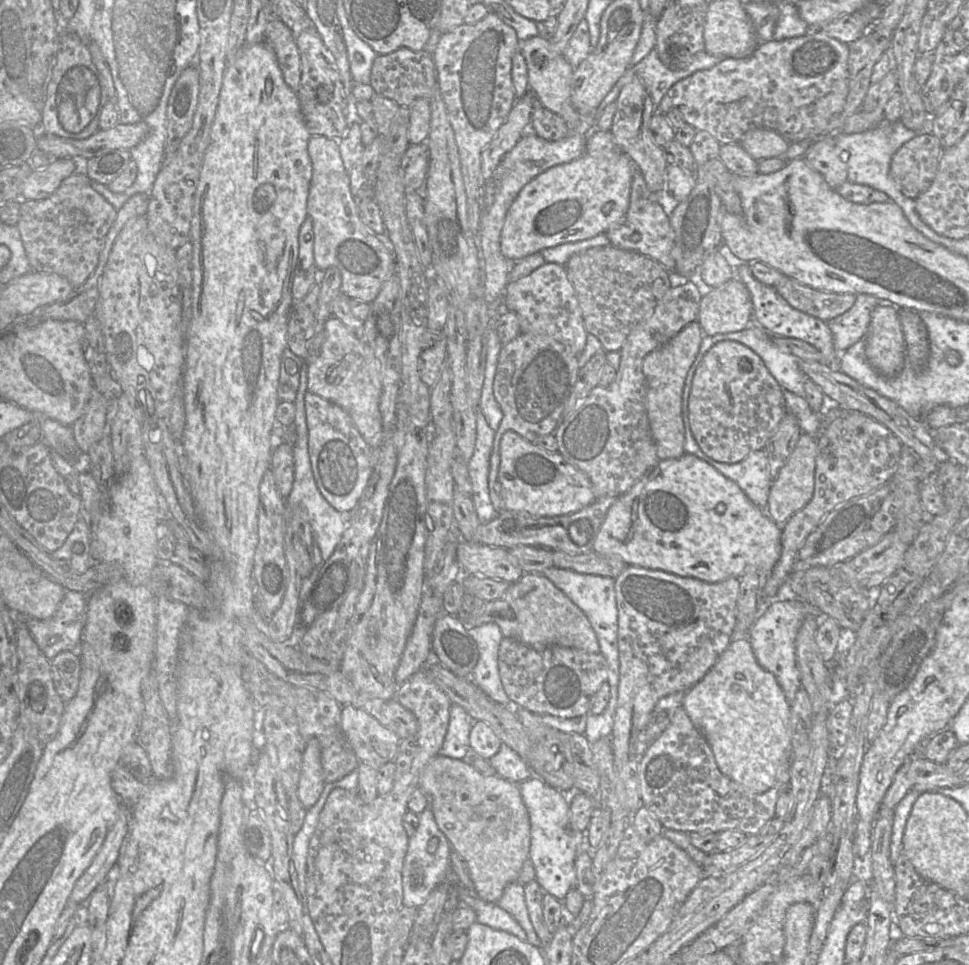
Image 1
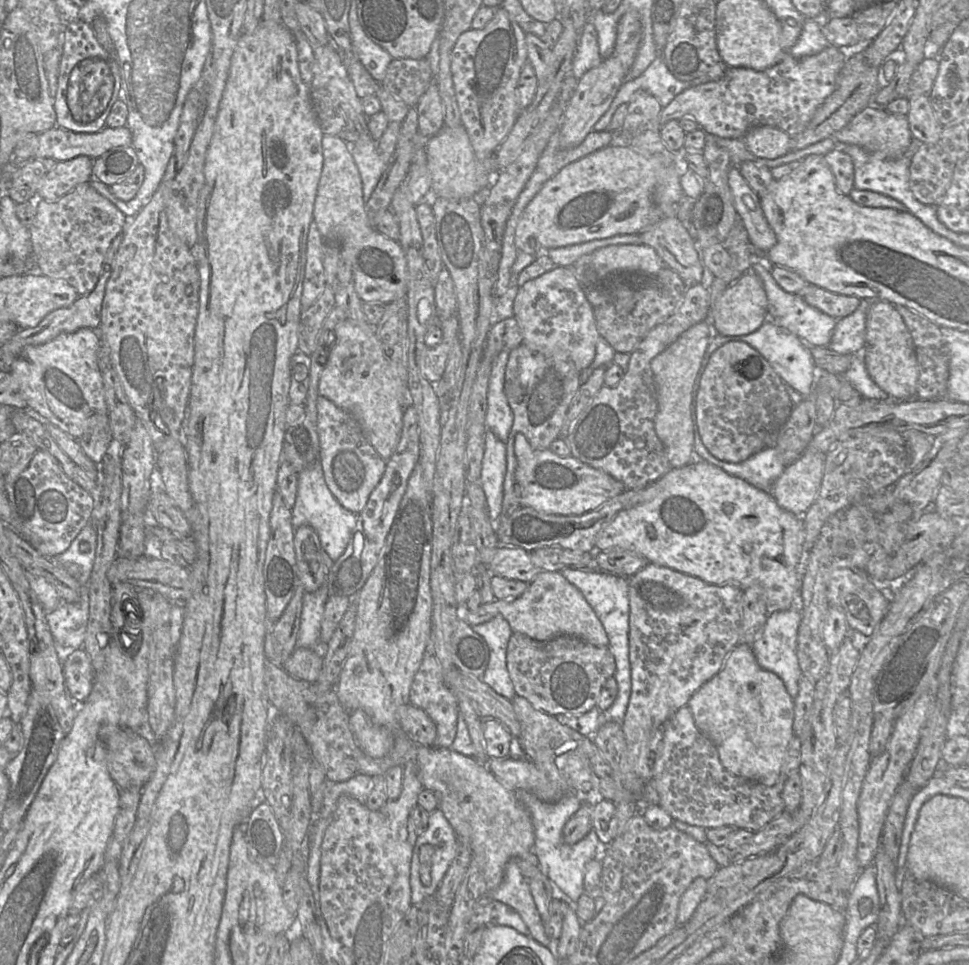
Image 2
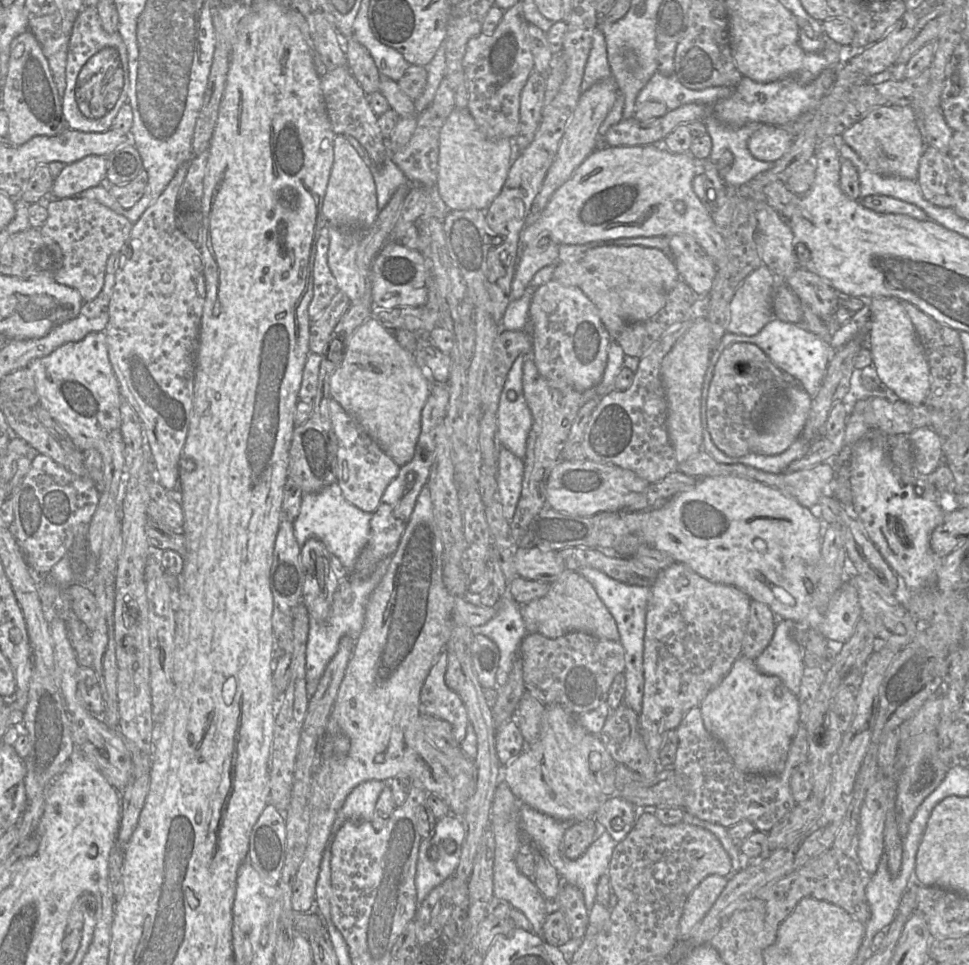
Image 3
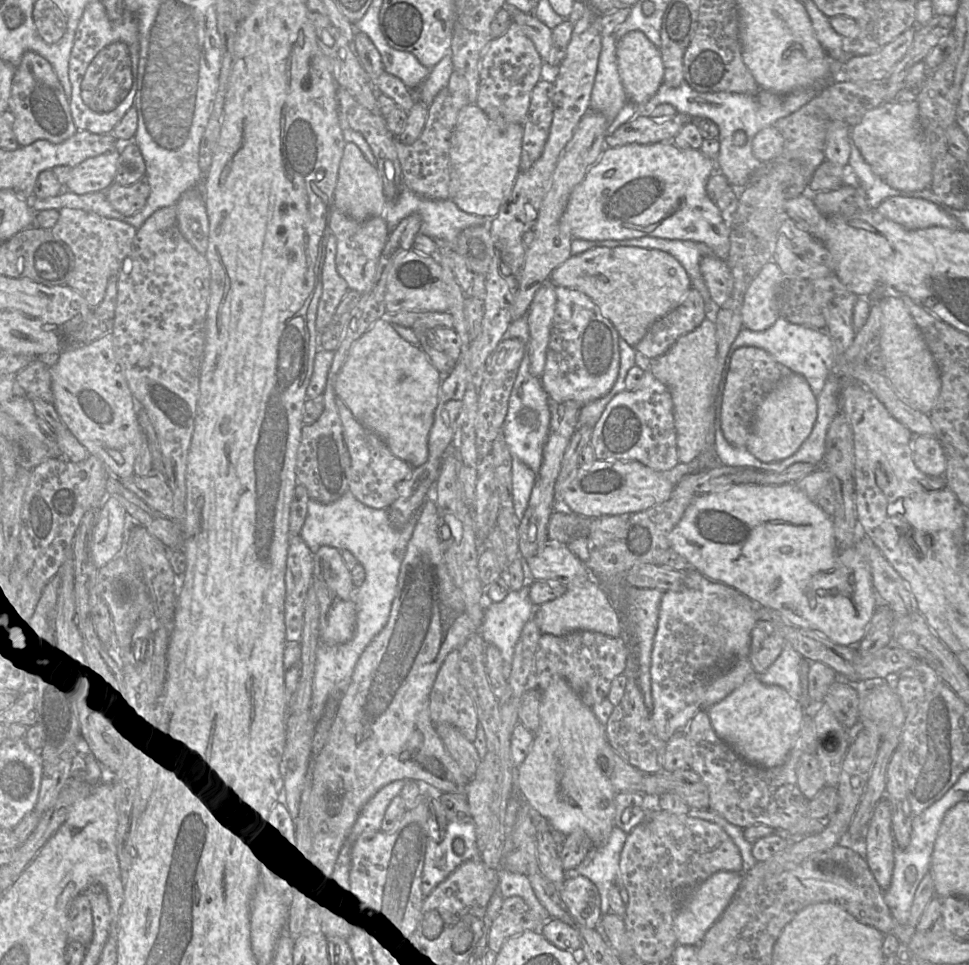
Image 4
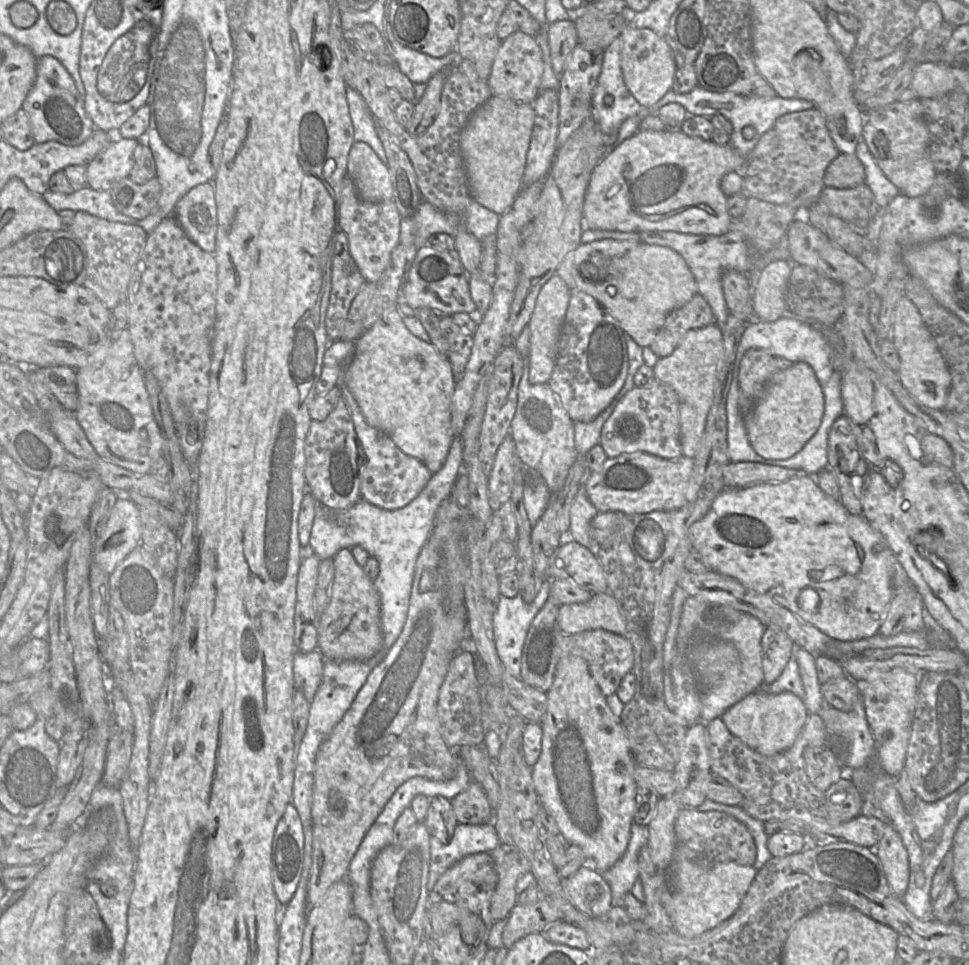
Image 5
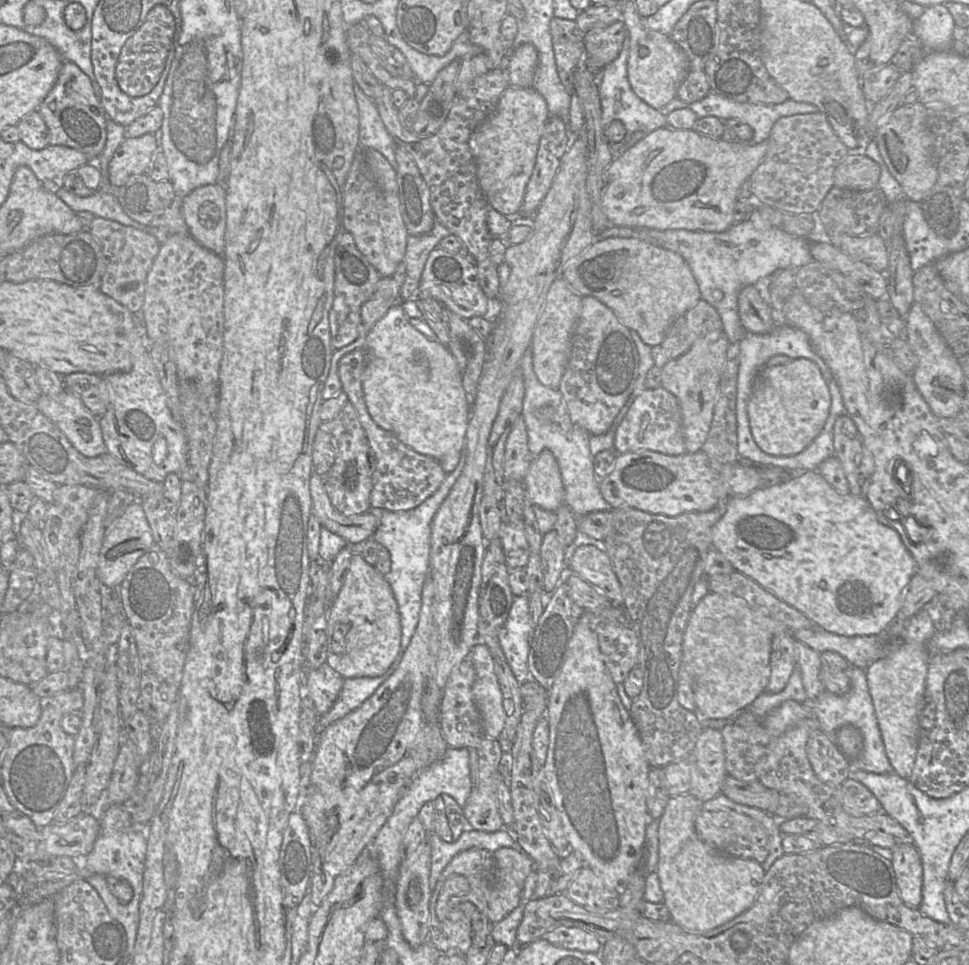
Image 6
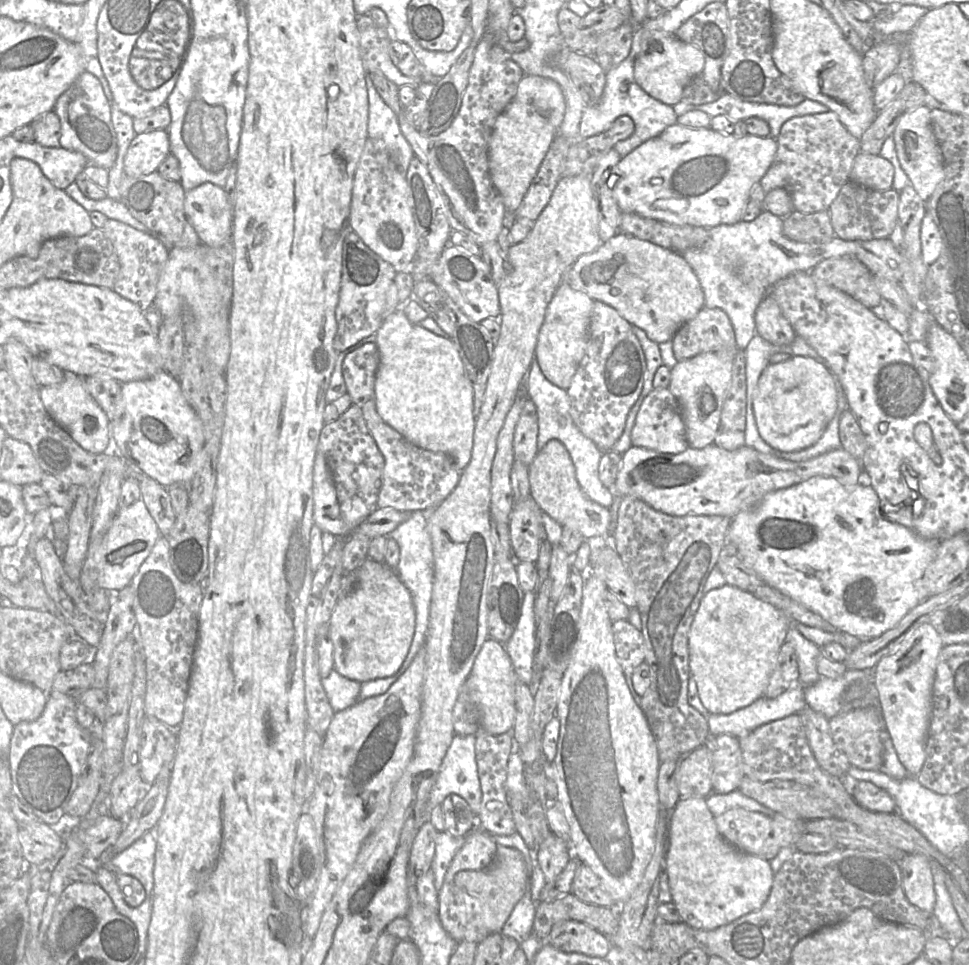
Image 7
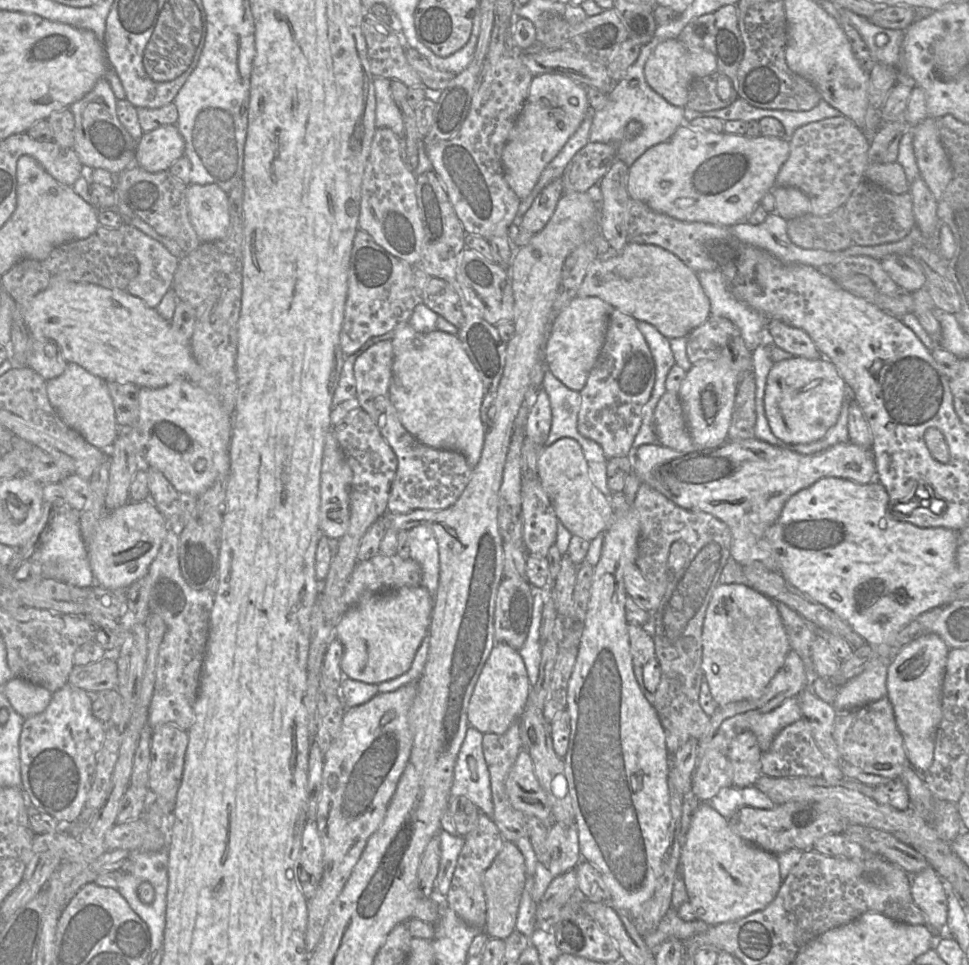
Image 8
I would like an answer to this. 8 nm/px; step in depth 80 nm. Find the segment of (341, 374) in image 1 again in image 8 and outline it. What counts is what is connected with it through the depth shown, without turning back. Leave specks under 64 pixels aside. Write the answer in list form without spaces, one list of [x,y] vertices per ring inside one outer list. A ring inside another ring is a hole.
[[[400,324],[391,332],[390,341],[393,346],[393,363],[389,394],[404,428],[428,447],[463,454],[468,465],[475,467],[485,441],[485,426],[481,419],[485,389],[458,337],[438,330],[420,333],[409,324]]]

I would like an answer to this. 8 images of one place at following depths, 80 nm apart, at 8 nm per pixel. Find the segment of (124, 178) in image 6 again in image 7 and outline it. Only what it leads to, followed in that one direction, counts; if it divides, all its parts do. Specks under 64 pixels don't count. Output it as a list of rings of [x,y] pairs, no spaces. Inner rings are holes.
[[[166,129],[137,134],[124,157],[124,174],[138,177],[156,172],[168,155],[170,143]]]

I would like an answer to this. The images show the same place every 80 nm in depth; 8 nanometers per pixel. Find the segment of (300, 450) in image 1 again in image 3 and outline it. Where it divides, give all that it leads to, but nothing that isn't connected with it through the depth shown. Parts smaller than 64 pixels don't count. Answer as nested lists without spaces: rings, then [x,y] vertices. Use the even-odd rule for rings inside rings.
[[[335,483],[316,493],[304,493],[298,516],[293,522],[294,533],[300,545],[309,538],[320,540],[345,568],[353,568],[357,557],[370,537],[371,512],[365,512],[349,503]]]

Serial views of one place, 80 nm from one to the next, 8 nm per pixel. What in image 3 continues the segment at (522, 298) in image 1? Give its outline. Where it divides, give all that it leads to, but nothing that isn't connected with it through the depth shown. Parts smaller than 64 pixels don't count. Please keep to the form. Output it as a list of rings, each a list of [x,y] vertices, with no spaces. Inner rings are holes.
[[[552,279],[530,291],[528,330],[532,343],[530,356],[539,374],[547,380],[567,384],[584,392],[600,384],[608,358],[612,336],[601,321],[597,308],[578,287],[566,286]]]

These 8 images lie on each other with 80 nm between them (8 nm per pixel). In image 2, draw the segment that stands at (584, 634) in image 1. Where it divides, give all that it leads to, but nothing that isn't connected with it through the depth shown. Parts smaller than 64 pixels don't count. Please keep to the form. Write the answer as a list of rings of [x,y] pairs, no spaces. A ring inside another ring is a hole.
[[[560,571],[540,572],[526,592],[513,600],[494,600],[475,612],[462,613],[462,619],[471,626],[484,624],[495,617],[503,617],[513,633],[524,634],[537,641],[552,640],[561,635],[571,635],[597,646],[608,647],[607,633],[579,589],[571,584]]]

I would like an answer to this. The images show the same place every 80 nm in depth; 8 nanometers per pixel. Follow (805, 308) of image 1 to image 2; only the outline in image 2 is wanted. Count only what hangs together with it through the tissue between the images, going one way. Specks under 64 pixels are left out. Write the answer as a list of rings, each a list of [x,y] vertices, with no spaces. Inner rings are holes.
[[[807,285],[797,294],[810,306],[840,319],[852,314],[859,306],[861,299],[827,291],[815,285]]]

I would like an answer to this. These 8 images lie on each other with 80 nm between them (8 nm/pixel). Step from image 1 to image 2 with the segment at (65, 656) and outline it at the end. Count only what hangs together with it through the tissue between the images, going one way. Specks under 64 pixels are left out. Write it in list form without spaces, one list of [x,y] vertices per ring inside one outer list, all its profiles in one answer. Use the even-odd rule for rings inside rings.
[[[81,648],[73,651],[62,661],[65,687],[76,703],[85,701],[91,693],[94,672],[90,657]]]

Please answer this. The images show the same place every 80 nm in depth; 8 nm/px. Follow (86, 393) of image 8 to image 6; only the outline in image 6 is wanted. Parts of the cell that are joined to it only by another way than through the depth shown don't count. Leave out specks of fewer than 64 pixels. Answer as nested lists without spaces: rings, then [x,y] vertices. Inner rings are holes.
[[[66,389],[58,395],[42,393],[37,407],[81,454],[96,457],[106,453],[99,419],[77,395]]]

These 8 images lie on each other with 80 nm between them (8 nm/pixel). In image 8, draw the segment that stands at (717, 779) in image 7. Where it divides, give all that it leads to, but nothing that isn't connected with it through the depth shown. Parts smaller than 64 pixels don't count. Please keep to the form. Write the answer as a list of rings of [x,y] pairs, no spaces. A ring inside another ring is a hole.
[[[745,731],[731,741],[725,756],[733,769],[732,787],[743,788],[754,785],[763,776],[762,754],[758,740],[751,731]]]

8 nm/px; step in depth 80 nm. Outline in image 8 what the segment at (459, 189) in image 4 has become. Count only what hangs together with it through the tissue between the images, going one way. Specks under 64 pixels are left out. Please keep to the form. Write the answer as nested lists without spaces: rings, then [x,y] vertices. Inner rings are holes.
[[[557,73],[533,77],[527,99],[501,157],[504,177],[521,200],[529,195],[545,167],[564,147],[590,111],[587,88],[584,85]]]

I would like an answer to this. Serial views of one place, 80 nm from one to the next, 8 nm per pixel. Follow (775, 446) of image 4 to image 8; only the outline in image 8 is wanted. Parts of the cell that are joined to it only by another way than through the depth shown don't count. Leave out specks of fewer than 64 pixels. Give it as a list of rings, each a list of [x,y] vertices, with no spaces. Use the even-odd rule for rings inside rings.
[[[792,356],[774,363],[767,376],[764,410],[773,435],[785,443],[809,444],[821,439],[838,420],[847,384],[825,358]]]

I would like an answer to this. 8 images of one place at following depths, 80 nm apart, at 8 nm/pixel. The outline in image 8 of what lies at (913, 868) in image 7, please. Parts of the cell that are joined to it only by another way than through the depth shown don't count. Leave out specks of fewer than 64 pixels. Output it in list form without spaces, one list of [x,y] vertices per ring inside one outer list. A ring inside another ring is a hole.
[[[932,866],[911,875],[911,893],[937,938],[951,937],[947,931],[947,895],[940,876]]]

